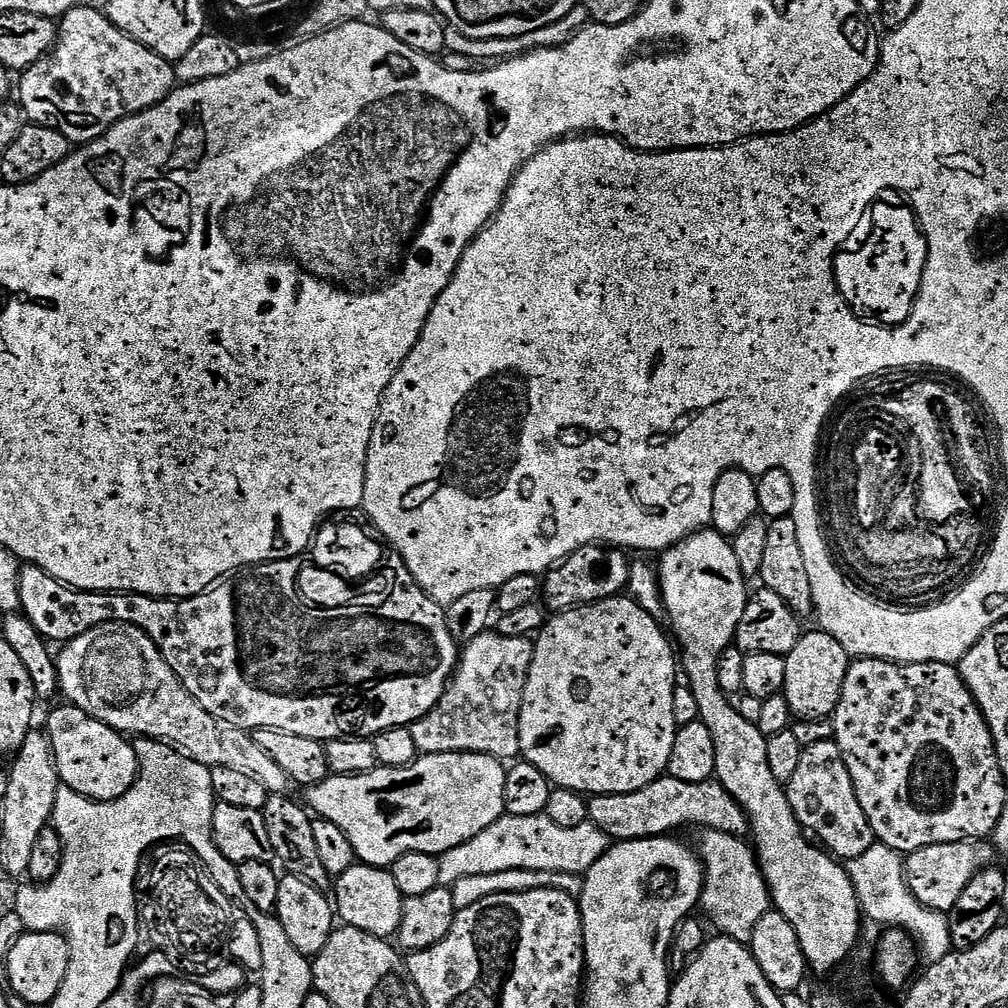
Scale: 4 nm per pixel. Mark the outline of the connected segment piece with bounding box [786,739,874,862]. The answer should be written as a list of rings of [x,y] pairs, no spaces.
[[[835,739],[814,742],[814,746],[804,749],[798,770],[794,778],[790,778],[786,791],[798,822],[831,855],[847,862],[870,850],[874,842],[870,822],[866,822],[866,814],[862,814],[862,806],[858,806],[858,794],[854,794],[850,770],[846,770],[842,750],[838,750]]]

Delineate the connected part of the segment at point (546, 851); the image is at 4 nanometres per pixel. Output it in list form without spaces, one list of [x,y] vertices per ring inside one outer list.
[[[507,814],[500,816],[498,822],[486,826],[482,834],[474,834],[470,842],[462,842],[462,846],[454,846],[454,850],[446,850],[439,856],[440,869],[438,878],[441,885],[451,886],[457,884],[462,878],[470,878],[470,874],[498,874],[498,870],[534,870],[535,872],[575,872],[586,874],[598,858],[608,851],[610,841],[608,835],[598,830],[591,822],[582,826],[574,826],[574,830],[565,830],[550,822],[546,815],[518,818]]]

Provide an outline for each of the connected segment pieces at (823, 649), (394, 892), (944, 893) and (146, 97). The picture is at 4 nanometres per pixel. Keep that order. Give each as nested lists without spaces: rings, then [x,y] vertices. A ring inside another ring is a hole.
[[[823,630],[816,632],[805,631],[800,641],[790,650],[790,654],[784,657],[786,662],[786,682],[783,695],[790,706],[793,717],[796,720],[826,720],[835,713],[838,706],[838,698],[842,698],[842,682],[846,682],[846,670],[850,663],[847,650],[837,642],[833,636]]]
[[[357,862],[346,874],[335,877],[336,896],[334,912],[345,925],[357,928],[371,936],[395,937],[402,922],[404,895],[398,890],[391,871],[387,868],[372,868],[369,864]]]
[[[987,839],[963,840],[962,842],[946,842],[919,848],[907,853],[904,862],[904,877],[918,902],[935,912],[951,913],[954,902],[962,898],[962,890],[966,890],[973,878],[997,859],[998,853]]]
[[[99,7],[75,8],[59,17],[56,44],[34,66],[19,73],[19,107],[33,124],[66,134],[73,145],[98,139],[125,116],[153,108],[177,87],[173,61],[134,42]]]

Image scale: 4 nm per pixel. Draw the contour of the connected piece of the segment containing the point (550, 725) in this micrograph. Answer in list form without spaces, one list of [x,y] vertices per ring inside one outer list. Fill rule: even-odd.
[[[627,594],[612,596],[608,600],[602,602],[594,602],[593,604],[584,604],[580,608],[569,608],[567,612],[557,612],[545,623],[535,637],[534,658],[530,662],[530,674],[526,678],[526,694],[522,702],[522,714],[520,715],[520,756],[530,761],[534,766],[538,766],[538,770],[542,770],[542,774],[546,774],[546,778],[551,780],[557,788],[569,788],[575,792],[582,792],[594,796],[605,796],[606,794],[630,794],[634,790],[642,790],[642,786],[650,786],[650,782],[654,782],[658,777],[665,775],[670,762],[670,750],[674,750],[674,738],[676,737],[676,723],[674,722],[674,690],[678,683],[678,656],[674,651],[673,641],[670,639],[669,633],[662,629],[661,621],[655,620],[650,614],[646,614],[646,610],[642,610],[642,606],[638,606],[635,600]]]

